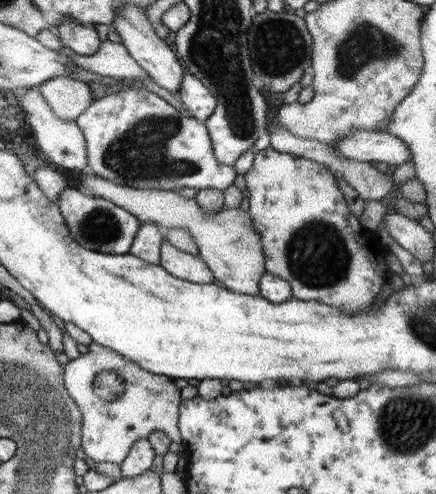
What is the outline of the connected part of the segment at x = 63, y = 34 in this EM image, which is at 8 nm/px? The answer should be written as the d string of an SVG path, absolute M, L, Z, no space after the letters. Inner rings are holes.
M73 18L62 19L57 25L61 45L82 56L94 54L100 46L100 40L93 28L84 26Z

